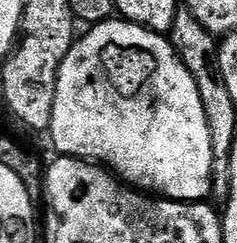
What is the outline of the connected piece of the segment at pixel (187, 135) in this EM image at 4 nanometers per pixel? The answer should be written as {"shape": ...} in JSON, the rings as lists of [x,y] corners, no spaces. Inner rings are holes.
{"shape":[[[123,17],[105,19],[103,23],[97,23],[91,29],[85,31],[88,32],[85,35],[83,32],[73,42],[72,48],[68,51],[68,56],[60,62],[56,96],[54,97],[54,113],[52,114],[52,126],[50,128],[52,143],[60,150],[57,152],[64,157],[95,161],[119,176],[123,182],[144,193],[155,193],[165,199],[177,199],[179,203],[199,203],[207,200],[213,194],[210,125],[206,121],[206,113],[202,109],[202,97],[198,97],[198,85],[194,85],[194,77],[190,77],[186,65],[176,56],[176,50],[172,48],[171,42],[161,32],[139,27],[137,23],[130,23]]]}

